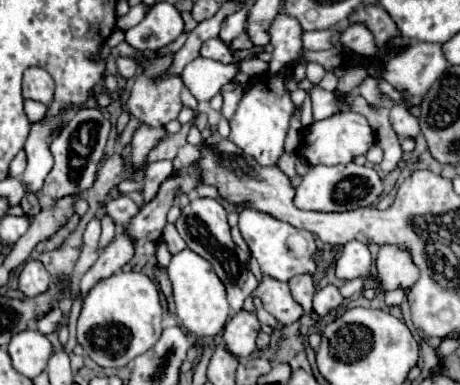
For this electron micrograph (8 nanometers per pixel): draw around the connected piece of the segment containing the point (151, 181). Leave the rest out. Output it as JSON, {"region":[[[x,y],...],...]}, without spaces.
{"region":[[[164,160],[164,162],[152,162],[150,166],[148,166],[148,170],[146,170],[146,178],[144,178],[144,190],[154,190],[154,192],[150,192],[152,196],[146,196],[144,200],[146,202],[150,202],[154,196],[156,196],[156,192],[158,192],[158,186],[162,184],[162,180],[166,178],[166,176],[170,176],[172,174],[172,162],[168,162],[168,160]]]}

